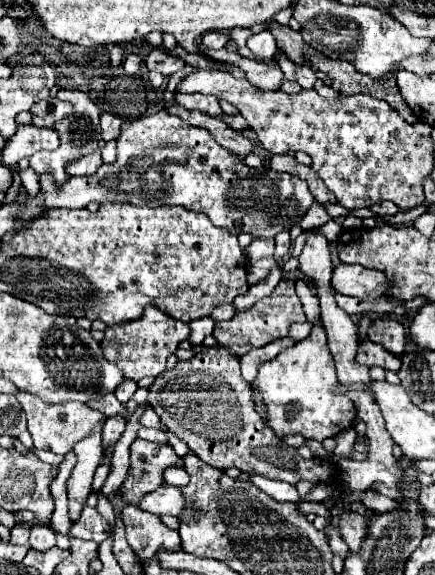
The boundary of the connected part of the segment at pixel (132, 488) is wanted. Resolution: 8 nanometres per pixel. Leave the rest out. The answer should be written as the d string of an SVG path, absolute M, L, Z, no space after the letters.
M135 439L131 443L131 469L121 487L125 505L139 505L139 501L163 485L163 471L167 467L183 467L183 459L171 445Z

